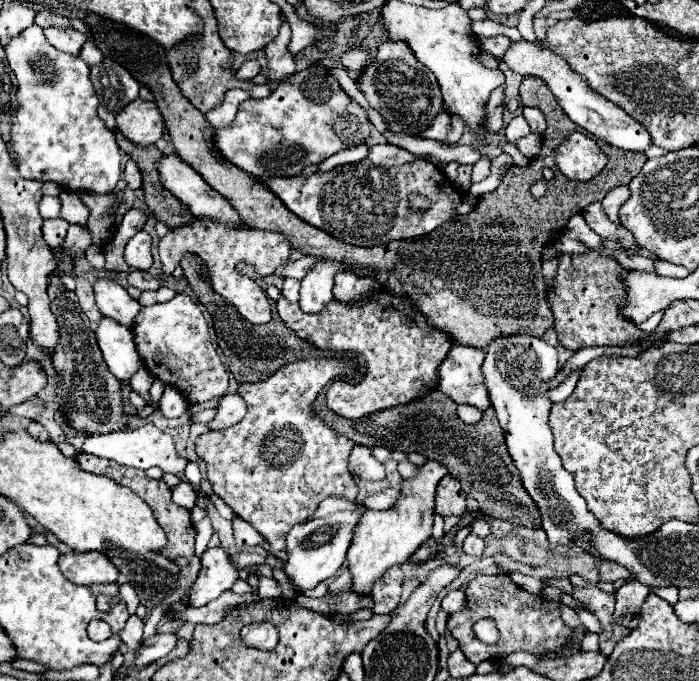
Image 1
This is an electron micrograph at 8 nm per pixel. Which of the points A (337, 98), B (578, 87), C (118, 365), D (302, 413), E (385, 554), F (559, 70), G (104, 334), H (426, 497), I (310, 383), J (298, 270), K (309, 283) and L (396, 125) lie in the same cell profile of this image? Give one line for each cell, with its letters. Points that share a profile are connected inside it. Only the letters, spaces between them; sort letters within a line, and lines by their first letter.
A
B F
C G
D I
E H
J
K
L

